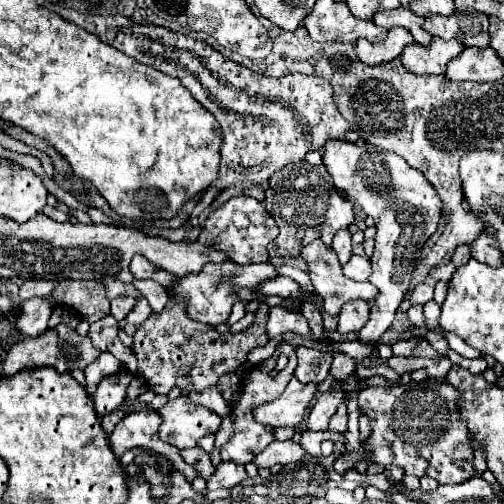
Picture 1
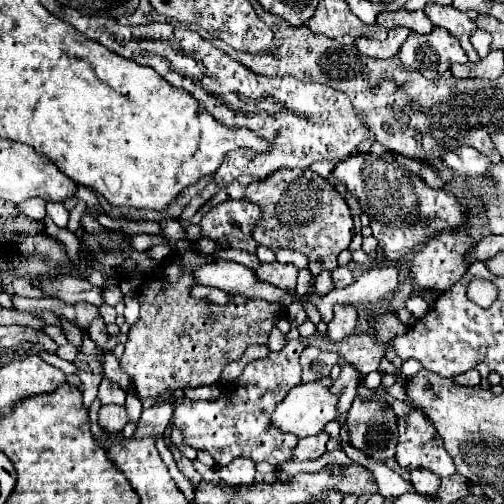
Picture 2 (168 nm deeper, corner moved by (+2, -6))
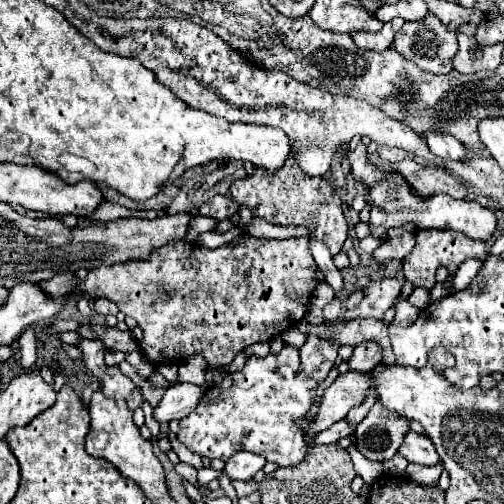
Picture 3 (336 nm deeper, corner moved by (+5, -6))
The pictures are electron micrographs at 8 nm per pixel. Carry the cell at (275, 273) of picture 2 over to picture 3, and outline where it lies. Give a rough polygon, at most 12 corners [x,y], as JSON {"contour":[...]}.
{"contour":[[308,236],[58,274],[112,300],[152,362],[224,368],[298,324]]}

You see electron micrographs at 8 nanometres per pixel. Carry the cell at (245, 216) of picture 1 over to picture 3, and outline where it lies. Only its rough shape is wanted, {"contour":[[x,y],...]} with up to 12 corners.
{"contour":[[230,196],[206,200],[198,214],[216,222],[228,220],[240,210]]}

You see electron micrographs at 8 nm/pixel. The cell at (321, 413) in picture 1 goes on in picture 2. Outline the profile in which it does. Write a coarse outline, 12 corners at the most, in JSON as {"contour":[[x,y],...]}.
{"contour":[[353,364],[341,366],[333,392],[339,414],[349,410],[357,394],[361,372]]}

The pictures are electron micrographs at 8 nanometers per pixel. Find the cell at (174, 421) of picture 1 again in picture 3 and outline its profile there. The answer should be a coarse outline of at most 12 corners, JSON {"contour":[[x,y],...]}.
{"contour":[[298,348],[248,358],[180,420],[178,440],[222,462],[282,468],[318,384]]}

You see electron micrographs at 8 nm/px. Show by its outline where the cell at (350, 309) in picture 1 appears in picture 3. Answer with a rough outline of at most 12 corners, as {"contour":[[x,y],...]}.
{"contour":[[334,298],[324,308],[324,318],[334,324],[340,318],[342,304]]}

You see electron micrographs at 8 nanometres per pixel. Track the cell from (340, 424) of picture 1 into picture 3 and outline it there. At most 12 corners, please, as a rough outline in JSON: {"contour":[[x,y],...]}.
{"contour":[[380,400],[356,428],[356,448],[386,462],[408,420]]}

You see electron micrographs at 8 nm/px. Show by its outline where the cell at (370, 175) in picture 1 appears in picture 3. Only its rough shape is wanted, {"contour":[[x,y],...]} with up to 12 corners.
{"contour":[[348,154],[350,174],[368,190],[370,232],[458,230],[488,240],[496,216],[474,200],[422,198],[406,180]]}

